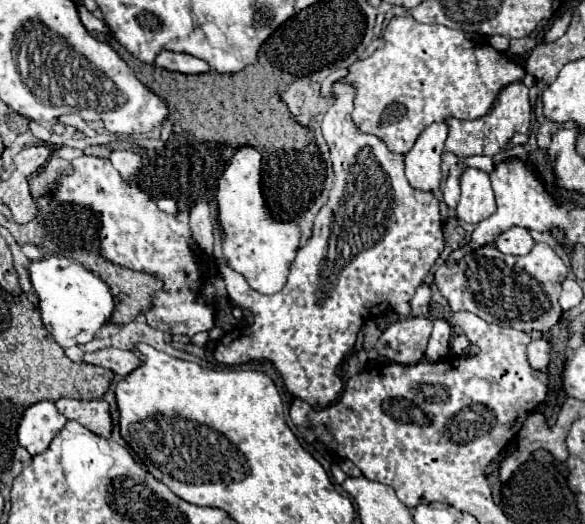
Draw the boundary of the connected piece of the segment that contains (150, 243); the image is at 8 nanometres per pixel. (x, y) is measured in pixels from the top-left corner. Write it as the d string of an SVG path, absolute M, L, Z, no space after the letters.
M81 156L71 162L71 168L73 172L57 176L53 200L71 202L101 216L99 254L107 262L153 274L163 282L163 288L153 296L151 308L143 314L147 324L171 336L209 332L215 326L215 310L201 296L203 274L191 250L189 210L179 210L175 216L161 212L151 196L137 186L133 188L107 158Z

